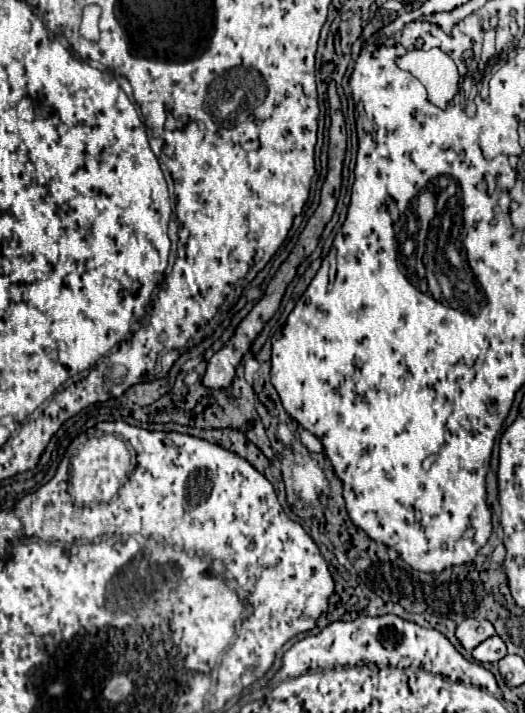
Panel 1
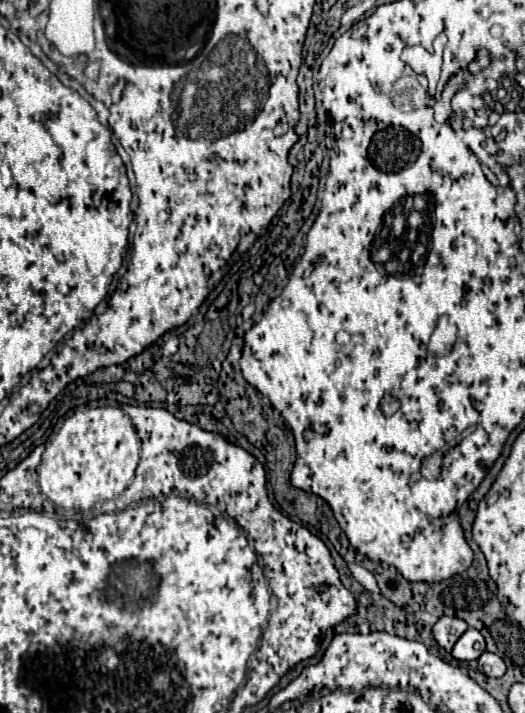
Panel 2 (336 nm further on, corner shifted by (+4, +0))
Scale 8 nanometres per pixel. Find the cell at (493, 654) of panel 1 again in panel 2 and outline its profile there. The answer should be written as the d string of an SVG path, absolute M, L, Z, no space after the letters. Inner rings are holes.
M468 628L460 638L458 642L454 644L452 648L452 656L456 660L478 660L478 656L486 650L486 642L484 642L484 636L474 630L474 628Z

